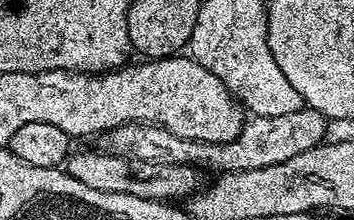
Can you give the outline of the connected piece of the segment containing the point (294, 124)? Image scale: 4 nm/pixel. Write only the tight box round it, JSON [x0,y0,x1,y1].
[105,108,327,172]

